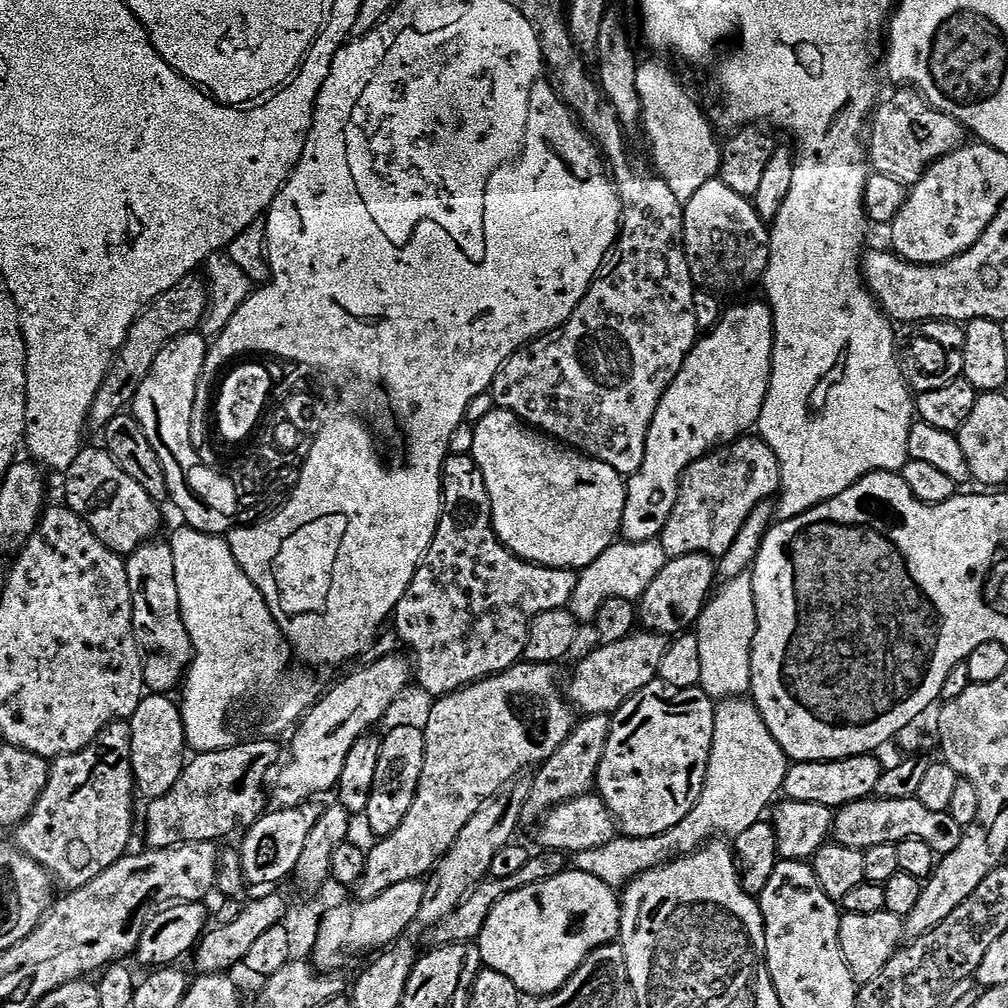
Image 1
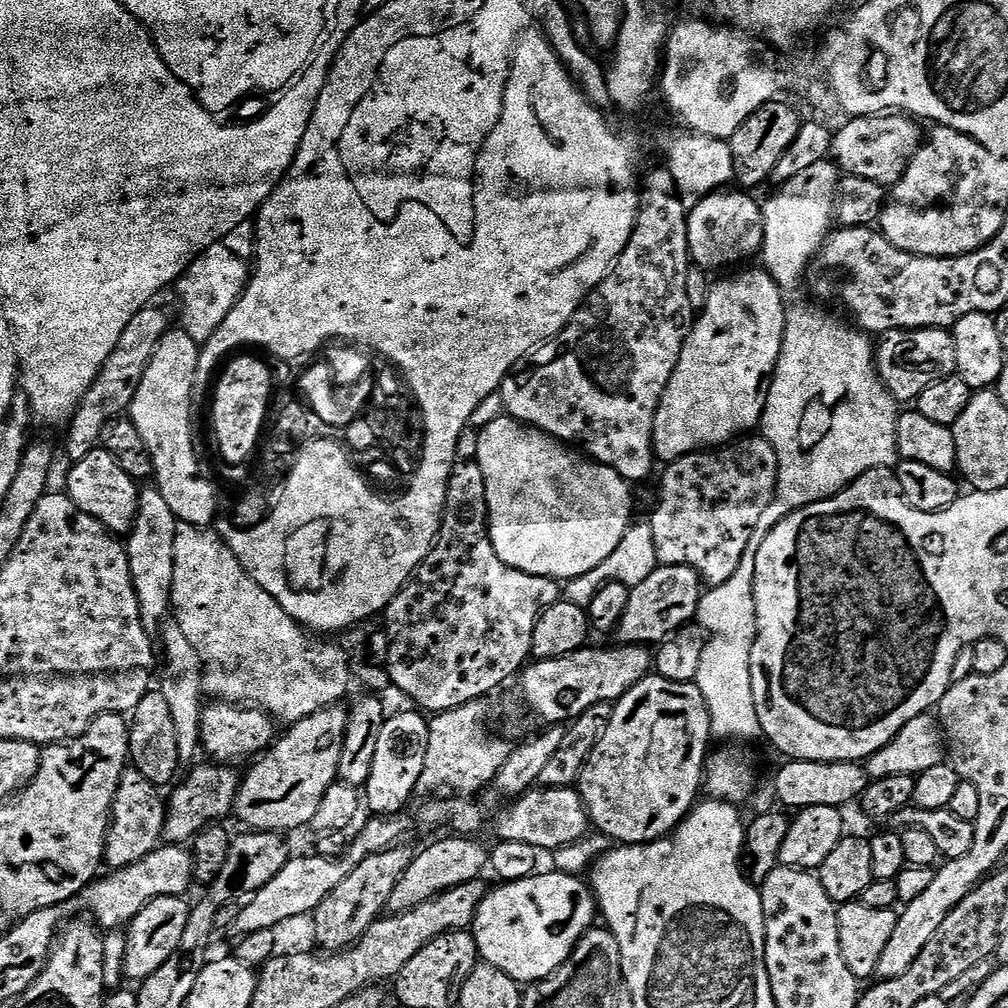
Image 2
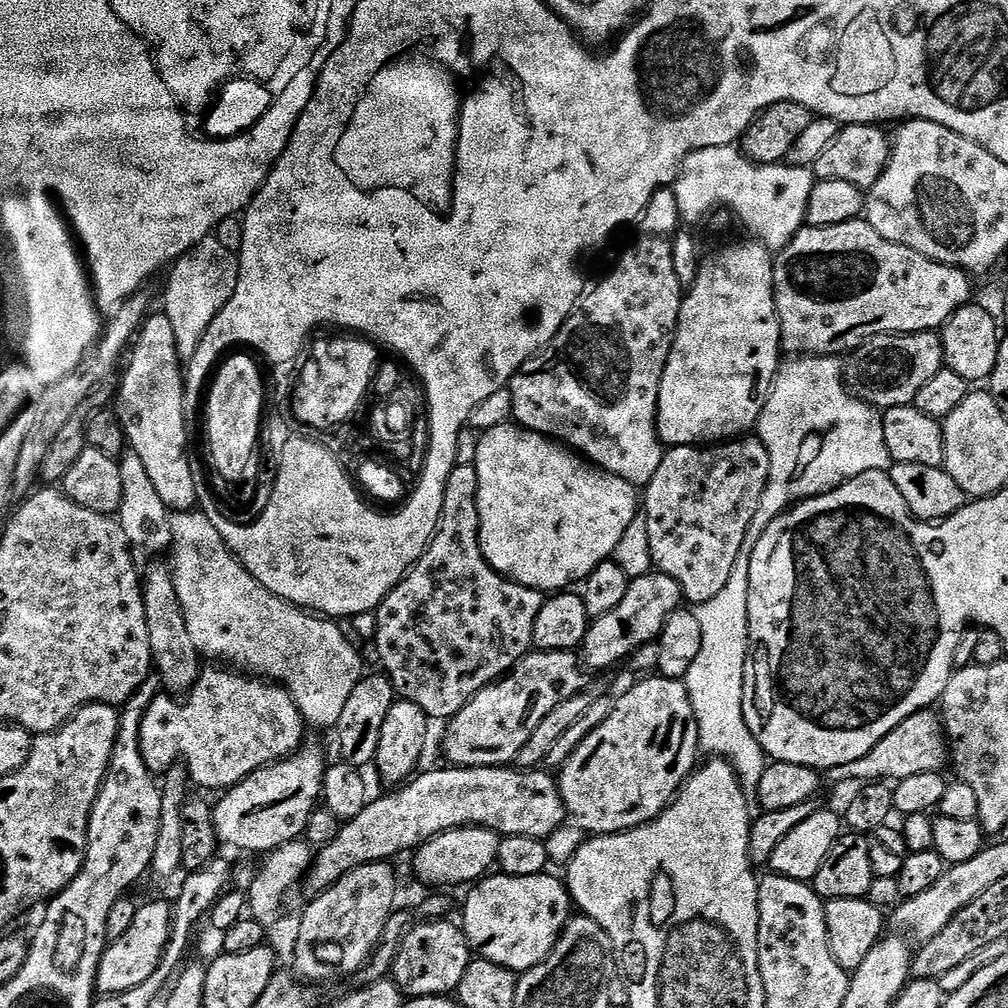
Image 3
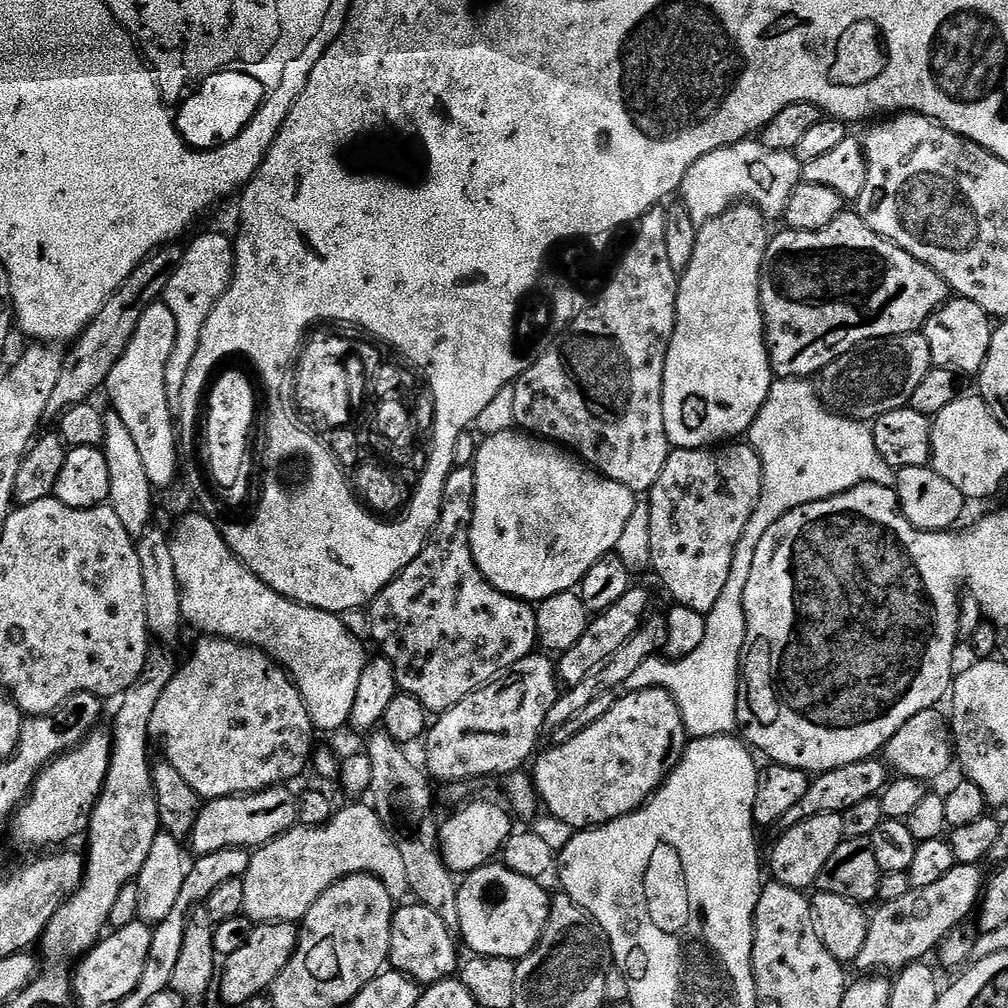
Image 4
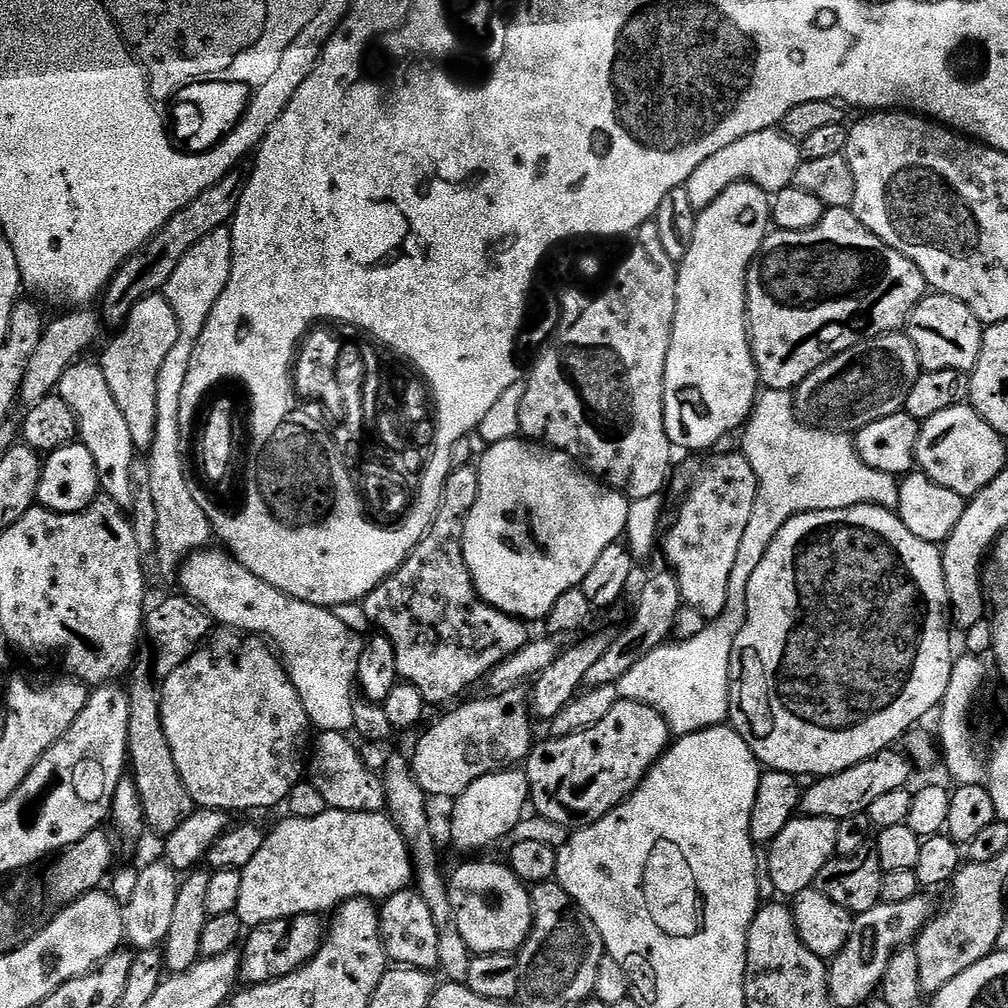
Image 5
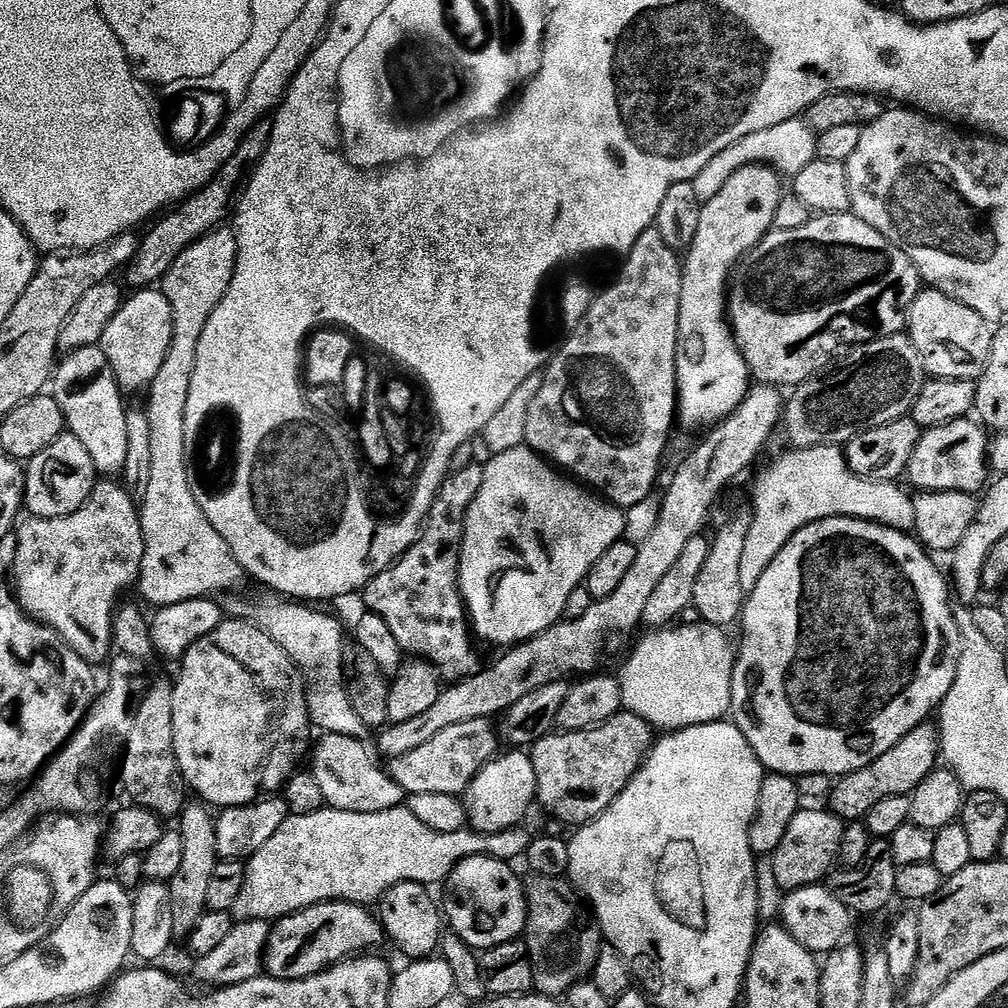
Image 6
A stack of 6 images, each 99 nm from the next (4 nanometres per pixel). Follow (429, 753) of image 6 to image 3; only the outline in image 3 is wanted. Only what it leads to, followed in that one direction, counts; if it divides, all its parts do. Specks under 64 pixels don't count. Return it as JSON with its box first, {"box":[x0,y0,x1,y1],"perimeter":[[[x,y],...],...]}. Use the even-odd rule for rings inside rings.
{"box":[444,650,586,768],"perimeter":[[[533,650],[493,684],[487,684],[462,711],[447,721],[444,756],[457,768],[499,768],[508,766],[526,746],[538,722],[566,698],[574,698],[586,687],[585,669],[579,655],[571,652]]]}

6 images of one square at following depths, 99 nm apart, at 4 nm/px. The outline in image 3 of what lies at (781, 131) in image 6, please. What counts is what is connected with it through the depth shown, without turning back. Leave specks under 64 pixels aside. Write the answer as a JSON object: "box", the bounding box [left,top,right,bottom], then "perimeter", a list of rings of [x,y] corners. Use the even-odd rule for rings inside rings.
{"box":[674,147,814,250],"perimeter":[[[739,147],[707,148],[691,152],[680,163],[674,191],[678,214],[687,224],[700,224],[711,210],[730,210],[753,232],[755,239],[769,250],[779,250],[805,227],[807,203],[814,185],[814,173],[809,168],[793,168],[787,163],[754,164]]]}

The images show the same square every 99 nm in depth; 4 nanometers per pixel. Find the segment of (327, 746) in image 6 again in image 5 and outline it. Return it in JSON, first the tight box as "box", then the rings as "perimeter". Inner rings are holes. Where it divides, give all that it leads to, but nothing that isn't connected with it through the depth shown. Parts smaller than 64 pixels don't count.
{"box":[308,731,386,812],"perimeter":[[[338,731],[320,732],[317,740],[313,741],[309,762],[308,762],[308,780],[322,794],[327,807],[334,810],[354,811],[354,812],[381,812],[386,807],[385,786],[383,779],[365,766],[362,762],[359,747],[354,743],[349,735]]]}

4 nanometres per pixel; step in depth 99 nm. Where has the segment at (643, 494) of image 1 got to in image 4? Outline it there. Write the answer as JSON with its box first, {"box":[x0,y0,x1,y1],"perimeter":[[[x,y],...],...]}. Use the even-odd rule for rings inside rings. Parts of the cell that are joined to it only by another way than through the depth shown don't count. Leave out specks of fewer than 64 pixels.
{"box":[662,202,774,446],"perimeter":[[[741,202],[699,225],[692,261],[679,277],[676,329],[664,367],[662,410],[669,445],[704,446],[709,442],[743,437],[770,394],[774,377],[768,343],[764,340],[764,311],[760,305],[760,271],[770,239],[767,223],[764,213],[755,204]]]}

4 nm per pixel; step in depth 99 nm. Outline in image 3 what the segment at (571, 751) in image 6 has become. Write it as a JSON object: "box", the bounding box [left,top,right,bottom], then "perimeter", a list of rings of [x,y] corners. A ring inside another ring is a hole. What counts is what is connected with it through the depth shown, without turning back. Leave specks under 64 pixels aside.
{"box":[558,674,701,836],"perimeter":[[[653,674],[649,680],[644,680],[641,684],[636,684],[621,700],[617,699],[612,706],[612,713],[594,730],[591,734],[576,747],[574,754],[564,763],[563,768],[558,772],[558,783],[564,811],[574,821],[577,828],[582,829],[585,834],[592,836],[613,836],[616,832],[628,832],[631,828],[640,828],[644,824],[650,823],[651,820],[662,815],[664,809],[668,807],[676,798],[676,793],[684,787],[684,781],[692,775],[697,767],[696,754],[701,751],[699,744],[699,726],[695,720],[694,708],[691,705],[690,694],[687,692],[687,686],[684,680],[671,680],[659,674]]]}

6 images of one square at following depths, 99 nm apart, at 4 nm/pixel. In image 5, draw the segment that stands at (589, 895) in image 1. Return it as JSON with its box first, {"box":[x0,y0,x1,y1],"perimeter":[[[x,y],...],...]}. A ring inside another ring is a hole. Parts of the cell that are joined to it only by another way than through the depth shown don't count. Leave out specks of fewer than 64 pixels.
{"box":[448,858,532,956],"perimeter":[[[476,858],[473,864],[464,864],[456,873],[451,873],[448,881],[448,893],[454,906],[458,922],[458,931],[466,938],[466,946],[473,954],[485,956],[491,952],[515,953],[526,942],[532,929],[532,897],[525,882],[512,872],[507,863],[491,864],[488,860]]]}

